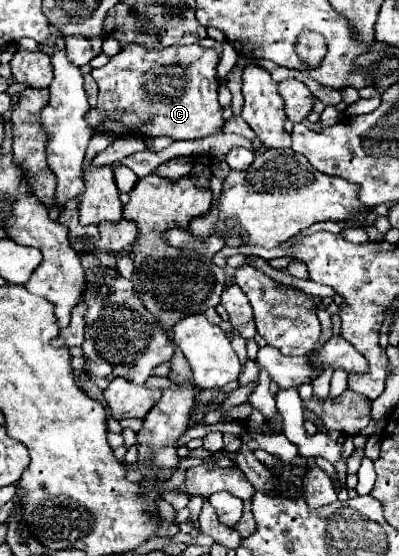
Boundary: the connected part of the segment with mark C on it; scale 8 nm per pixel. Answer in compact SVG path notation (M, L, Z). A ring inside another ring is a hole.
M199 44L189 46L169 46L163 50L147 50L143 46L125 46L119 54L109 58L101 68L95 68L91 76L99 86L99 100L93 110L87 114L87 124L97 132L107 132L115 136L135 134L141 138L169 136L173 140L197 140L219 132L225 124L223 110L217 102L217 54L213 48L203 48Z

